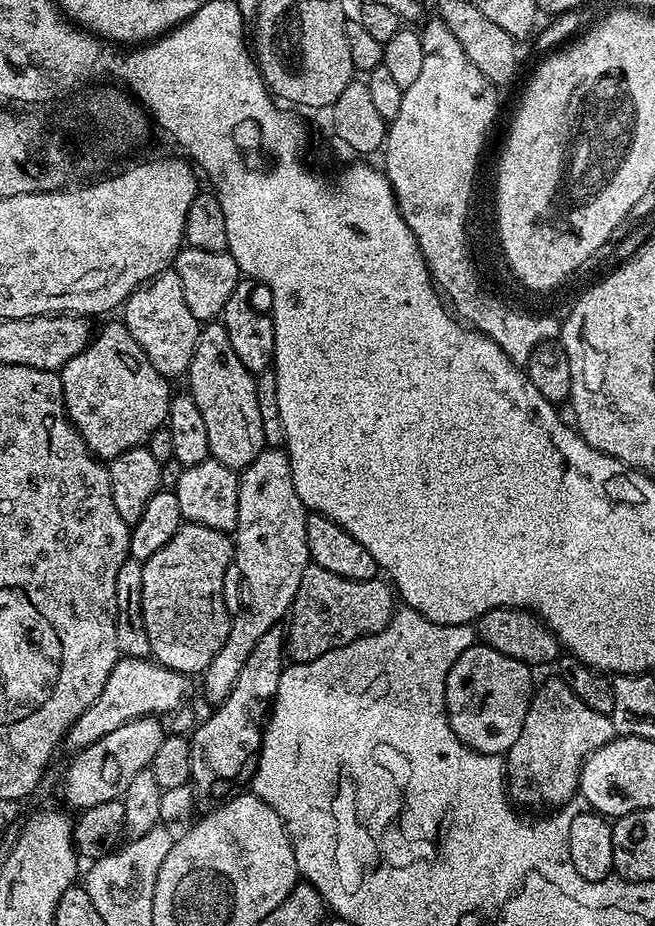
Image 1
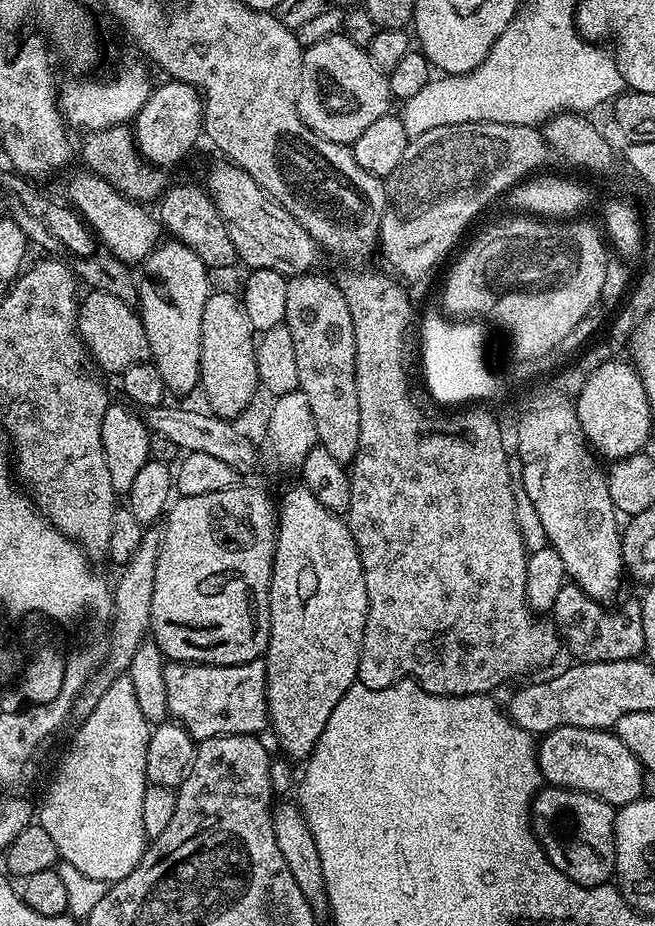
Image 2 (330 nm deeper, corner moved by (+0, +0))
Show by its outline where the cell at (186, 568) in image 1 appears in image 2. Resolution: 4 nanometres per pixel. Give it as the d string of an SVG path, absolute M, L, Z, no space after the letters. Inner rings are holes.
M237 486L230 490L218 490L218 494L198 494L180 496L171 501L162 524L164 537L158 550L158 566L154 570L154 598L150 598L150 618L148 627L151 639L164 651L165 657L172 662L185 664L213 664L214 666L234 666L251 660L259 660L268 650L270 638L270 602L268 591L272 581L272 558L276 555L276 529L278 512L268 505L268 496L256 488Z

